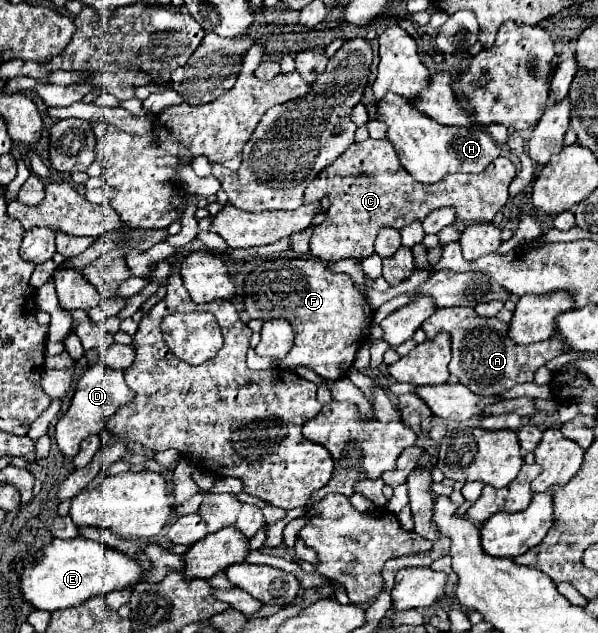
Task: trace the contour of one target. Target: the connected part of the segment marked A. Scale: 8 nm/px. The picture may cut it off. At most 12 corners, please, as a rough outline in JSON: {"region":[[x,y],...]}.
{"region":[[474,308],[436,310],[426,338],[452,338],[450,374],[494,396],[564,352],[558,336],[518,346]]}

